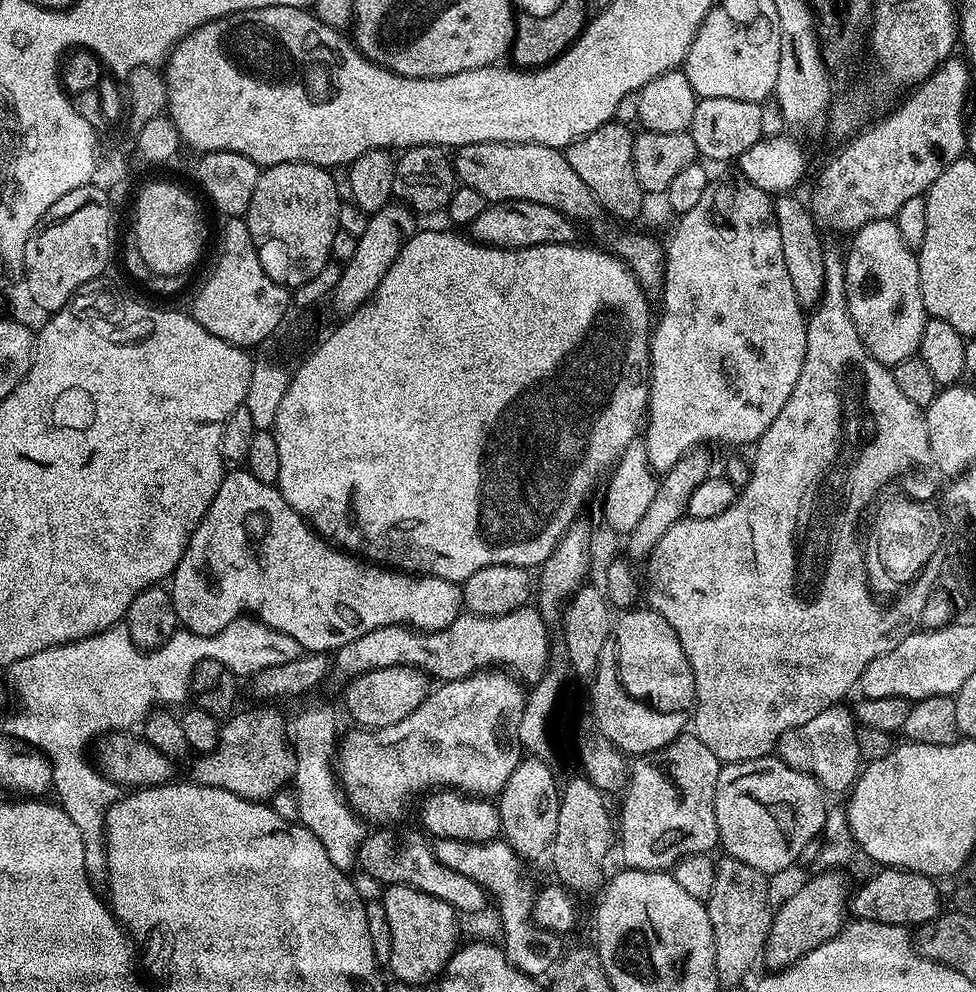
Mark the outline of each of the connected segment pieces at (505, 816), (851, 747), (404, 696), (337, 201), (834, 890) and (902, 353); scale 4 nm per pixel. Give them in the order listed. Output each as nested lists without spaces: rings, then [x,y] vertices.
[[[540,758],[521,759],[520,765],[514,770],[514,774],[510,774],[506,786],[498,793],[500,831],[503,839],[516,851],[516,855],[525,861],[532,860],[535,856],[542,855],[543,852],[545,855],[551,849],[558,825],[561,789],[558,786],[556,788],[556,780],[552,777],[551,770],[544,763],[545,761]]]
[[[844,706],[827,708],[822,710],[822,714],[810,718],[810,722],[802,722],[802,726],[783,732],[776,742],[775,751],[786,766],[818,781],[825,793],[847,793],[862,771],[856,742],[857,727],[857,721],[849,709],[847,712]]]
[[[413,664],[386,666],[386,670],[370,670],[355,677],[344,692],[344,704],[361,728],[381,728],[402,722],[406,714],[414,714],[430,691],[430,677]]]
[[[269,164],[261,171],[258,186],[254,186],[254,198],[246,213],[248,229],[254,238],[262,270],[270,274],[274,282],[295,290],[310,282],[332,255],[334,234],[340,229],[342,192],[335,188],[335,178],[329,169],[318,164]]]
[[[820,870],[809,875],[800,890],[796,890],[779,903],[772,916],[771,926],[763,948],[764,961],[769,971],[780,971],[788,968],[799,957],[810,950],[822,946],[830,938],[834,938],[846,927],[846,919],[850,912],[850,888],[844,881],[844,872],[840,870]]]
[[[892,218],[866,222],[866,226],[851,233],[850,240],[852,245],[844,260],[844,289],[848,299],[848,313],[866,350],[878,363],[889,366],[917,355],[922,342],[922,330],[930,318],[922,302],[917,253],[902,242],[895,219]]]

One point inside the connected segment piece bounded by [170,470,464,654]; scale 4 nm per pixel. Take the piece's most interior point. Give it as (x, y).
(252, 553)

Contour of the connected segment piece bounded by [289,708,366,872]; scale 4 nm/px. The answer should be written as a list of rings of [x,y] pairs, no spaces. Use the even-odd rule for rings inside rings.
[[[322,708],[302,713],[289,727],[289,743],[295,754],[295,778],[292,793],[298,802],[298,822],[318,838],[330,857],[330,862],[345,872],[351,871],[359,859],[366,830],[356,814],[341,796],[333,766],[334,751],[338,742],[336,720]]]

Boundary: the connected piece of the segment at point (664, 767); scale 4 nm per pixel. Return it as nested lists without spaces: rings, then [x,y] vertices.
[[[681,734],[676,739],[671,740],[666,746],[662,746],[653,752],[648,752],[645,756],[635,757],[631,761],[630,771],[626,776],[626,784],[628,780],[628,793],[625,794],[624,805],[620,808],[620,832],[618,828],[620,852],[624,855],[625,865],[628,868],[637,868],[638,870],[646,870],[647,872],[662,872],[671,869],[680,860],[685,860],[687,856],[708,854],[713,851],[712,847],[714,849],[717,847],[720,835],[718,834],[718,822],[716,821],[716,811],[714,810],[714,794],[716,793],[716,783],[718,782],[718,774],[721,767],[721,762],[714,754],[714,750],[707,748],[706,742],[702,742],[694,734]]]

